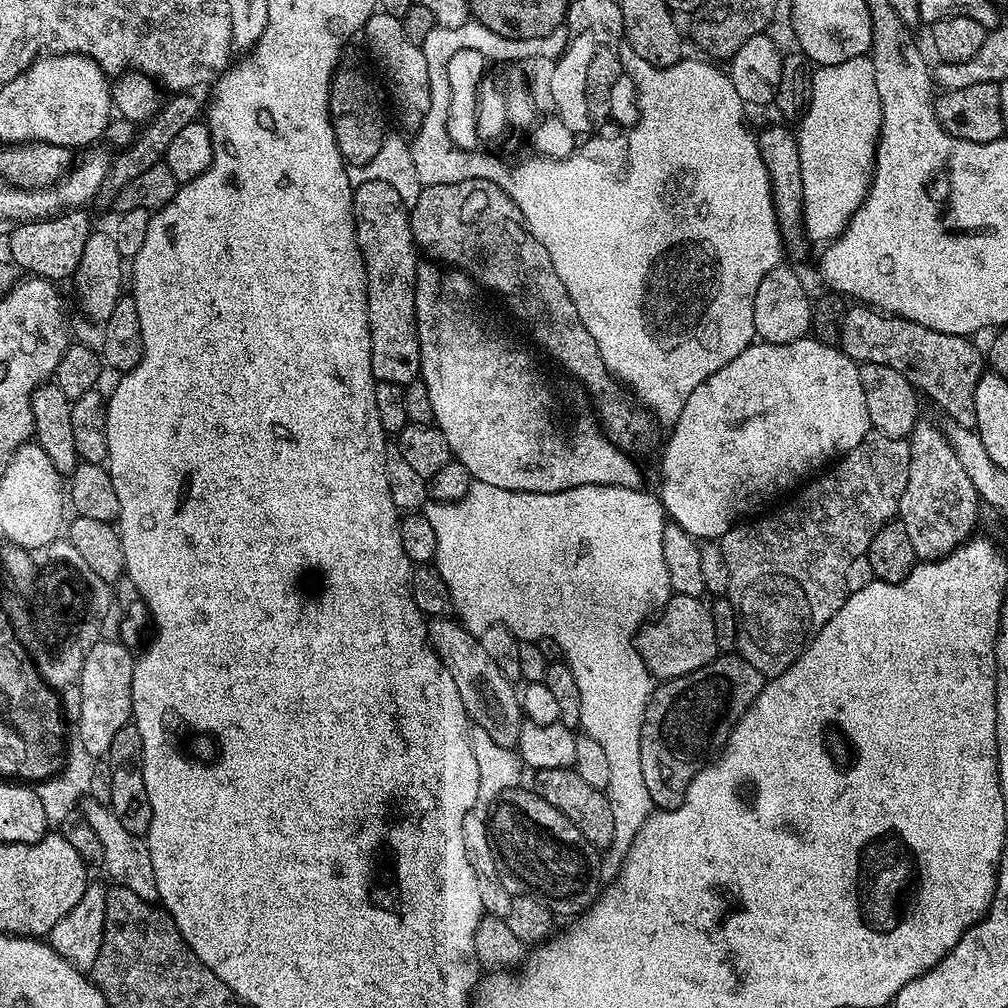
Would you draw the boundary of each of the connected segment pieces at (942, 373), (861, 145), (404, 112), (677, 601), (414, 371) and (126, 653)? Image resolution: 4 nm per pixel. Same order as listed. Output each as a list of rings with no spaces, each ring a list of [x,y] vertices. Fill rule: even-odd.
[[[856,302],[845,307],[838,347],[859,365],[881,364],[898,370],[917,393],[930,396],[944,410],[947,419],[975,428],[974,390],[978,378],[986,371],[986,360],[981,349],[979,352],[972,343],[969,337],[942,334],[942,330],[930,330],[930,326],[903,320],[901,316],[889,316]]]
[[[868,56],[850,58],[841,64],[826,64],[817,67],[812,73],[812,97],[808,99],[808,106],[799,117],[798,139],[800,141],[800,161],[802,162],[802,198],[804,199],[804,230],[809,237],[828,242],[852,221],[852,215],[860,209],[864,202],[864,196],[868,193],[868,185],[872,183],[872,169],[876,167],[876,139],[880,137],[880,123],[882,122],[882,110],[878,98],[878,82],[876,71]]]
[[[382,11],[373,12],[368,21],[364,23],[363,35],[368,35],[368,48],[372,51],[374,59],[380,63],[384,76],[388,79],[388,92],[392,95],[392,104],[400,115],[400,120],[409,130],[420,127],[426,118],[430,98],[430,78],[426,70],[426,54],[423,47],[410,38],[406,38],[403,20],[390,18],[390,14]]]
[[[675,593],[660,613],[639,630],[636,645],[645,666],[658,680],[671,680],[692,673],[719,655],[719,635],[716,634],[711,609],[703,599]]]
[[[362,182],[355,185],[352,194],[352,213],[356,219],[356,241],[364,259],[364,273],[368,279],[368,329],[372,347],[372,375],[379,382],[413,384],[420,374],[420,343],[416,333],[414,306],[418,249],[412,239],[410,209],[404,205],[394,186],[386,182]]]
[[[97,640],[86,654],[80,688],[80,725],[78,731],[83,745],[95,758],[107,757],[114,734],[132,720],[132,679],[134,678],[134,656],[124,644],[115,640]],[[132,655],[132,656],[131,656]]]

